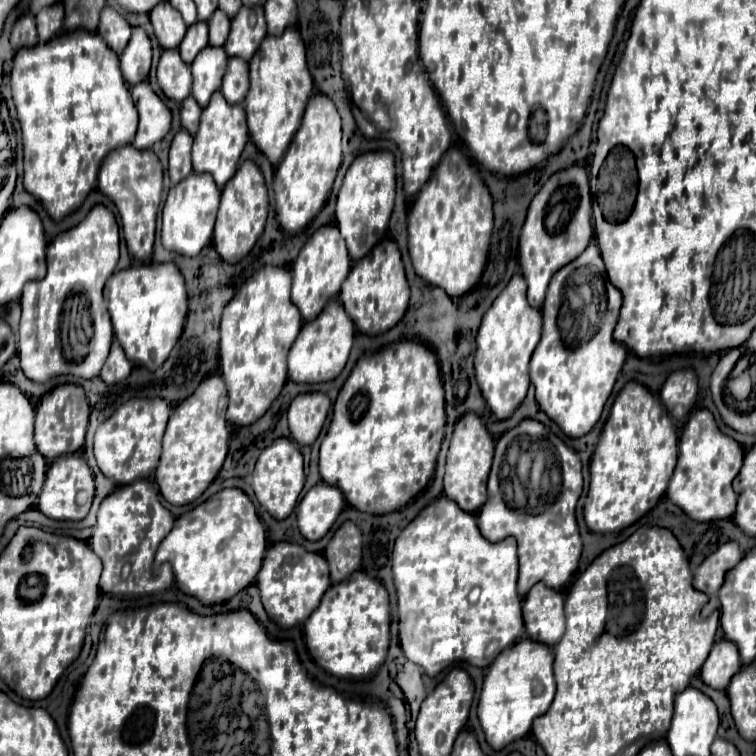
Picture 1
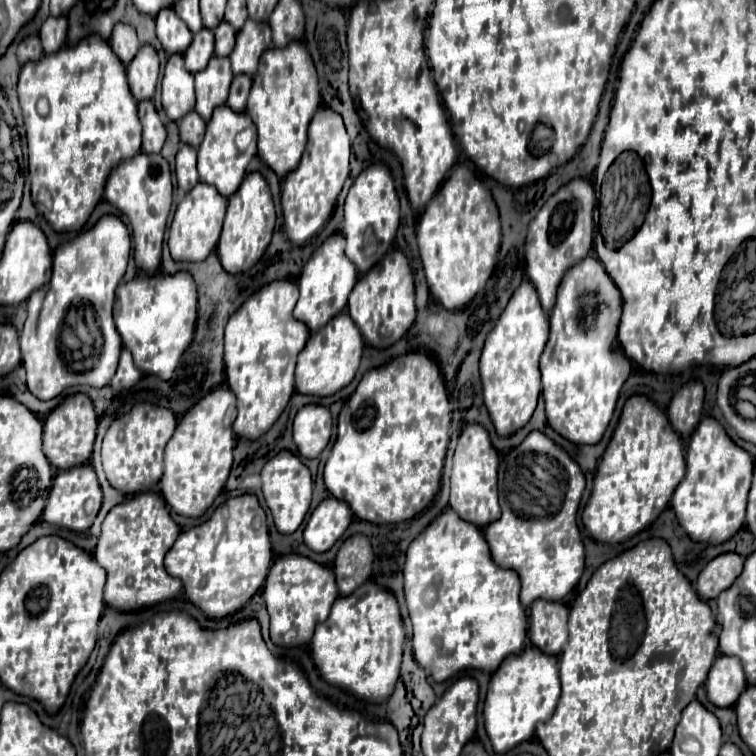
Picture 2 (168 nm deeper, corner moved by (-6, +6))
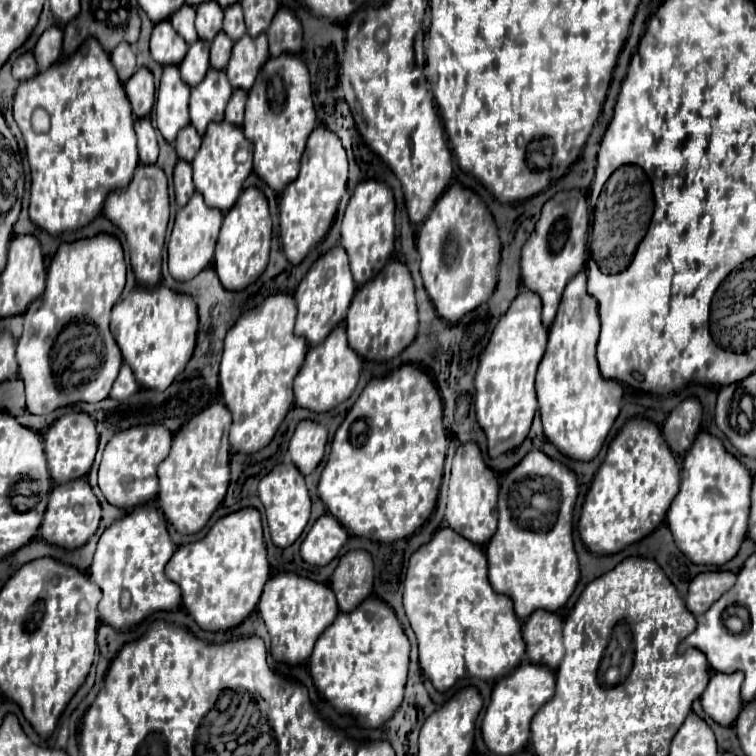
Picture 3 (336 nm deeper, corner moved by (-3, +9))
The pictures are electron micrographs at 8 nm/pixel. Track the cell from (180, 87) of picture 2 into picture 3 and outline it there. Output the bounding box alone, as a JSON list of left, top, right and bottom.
[155,65,189,143]

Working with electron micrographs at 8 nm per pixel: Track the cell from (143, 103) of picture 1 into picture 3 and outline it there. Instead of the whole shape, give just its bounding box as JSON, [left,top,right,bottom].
[135,117,159,163]

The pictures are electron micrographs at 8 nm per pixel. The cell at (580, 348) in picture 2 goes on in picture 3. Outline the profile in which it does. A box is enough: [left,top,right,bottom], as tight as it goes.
[535,271,623,461]

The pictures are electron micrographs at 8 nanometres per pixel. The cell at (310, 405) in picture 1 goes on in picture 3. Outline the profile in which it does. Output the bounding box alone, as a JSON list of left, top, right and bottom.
[289,419,327,475]

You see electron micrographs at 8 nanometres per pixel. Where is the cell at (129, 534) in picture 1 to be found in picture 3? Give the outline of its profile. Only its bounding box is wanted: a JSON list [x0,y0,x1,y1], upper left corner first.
[89,503,181,629]

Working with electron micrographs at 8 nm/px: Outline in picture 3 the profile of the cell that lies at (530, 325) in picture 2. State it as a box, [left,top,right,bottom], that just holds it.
[475,289,547,457]

